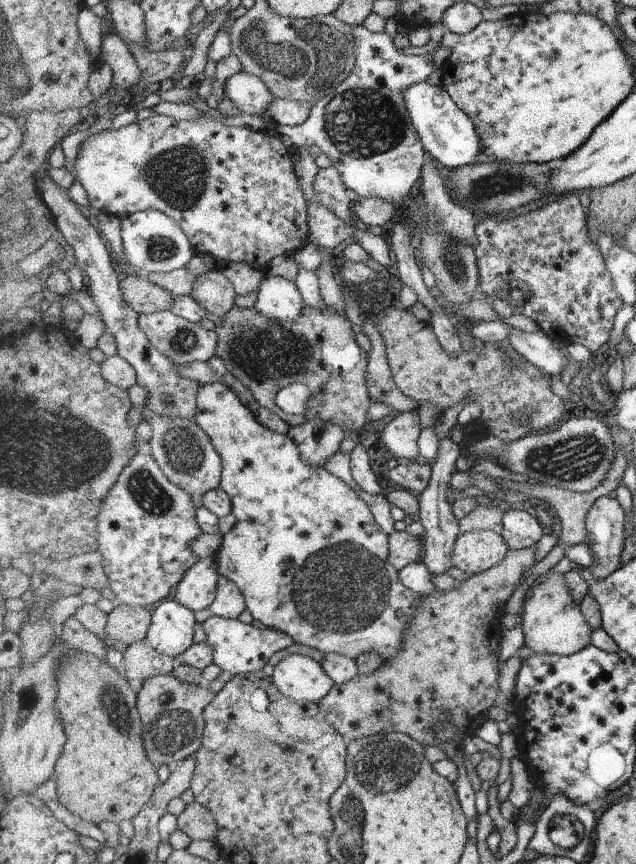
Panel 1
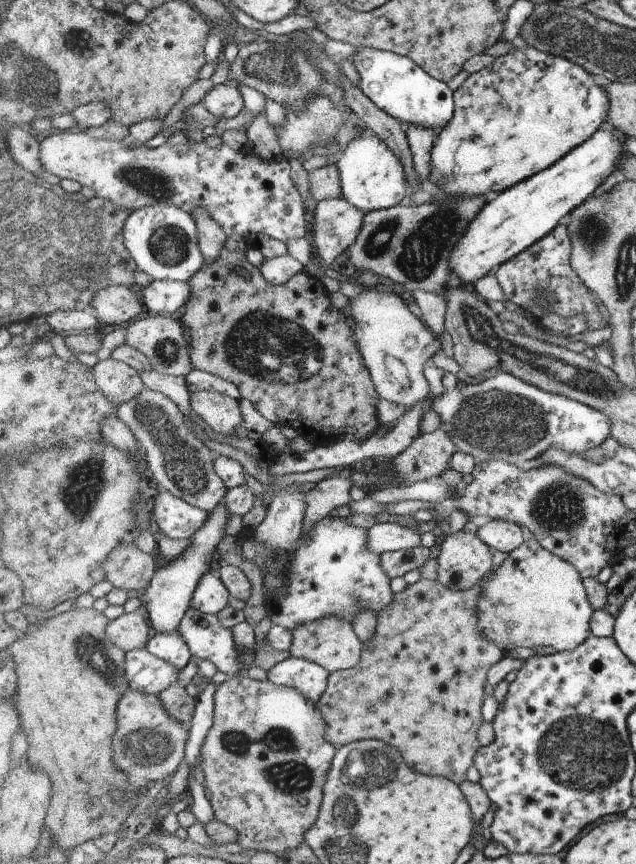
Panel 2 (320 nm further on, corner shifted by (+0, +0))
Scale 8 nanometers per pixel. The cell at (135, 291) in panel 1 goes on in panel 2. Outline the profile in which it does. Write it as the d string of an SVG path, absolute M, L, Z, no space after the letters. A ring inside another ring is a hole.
M110 285L95 294L91 310L98 316L101 326L116 327L137 321L144 312L144 305L137 287Z

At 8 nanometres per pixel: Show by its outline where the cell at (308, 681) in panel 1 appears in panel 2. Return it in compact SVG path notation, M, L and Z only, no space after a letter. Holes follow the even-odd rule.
M290 657L267 672L268 680L276 685L293 687L312 703L318 703L327 691L330 672L318 663Z

